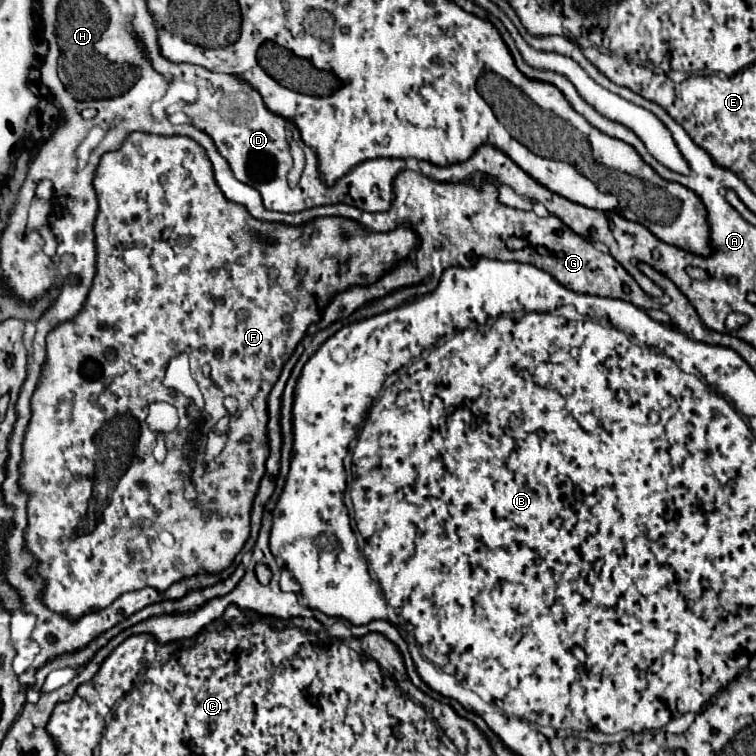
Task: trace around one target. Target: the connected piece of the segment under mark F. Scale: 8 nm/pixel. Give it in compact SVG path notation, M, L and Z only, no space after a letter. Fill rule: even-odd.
M131 133L125 145L121 147L121 151L103 155L97 167L93 185L99 197L99 215L95 221L97 275L93 279L93 287L87 297L87 303L83 311L77 315L77 319L55 327L47 337L47 363L43 365L41 383L37 391L33 393L33 419L25 435L25 455L21 463L21 487L31 495L29 505L27 505L29 525L25 531L25 539L27 539L29 551L35 557L39 557L39 575L47 583L43 601L51 611L65 613L65 615L69 613L71 619L85 615L85 611L107 607L109 603L113 603L113 599L117 599L119 595L127 591L137 591L147 585L157 587L157 591L165 591L169 585L173 585L177 579L183 579L185 575L195 575L197 571L223 571L231 565L231 561L235 559L235 555L241 551L241 547L245 545L249 537L251 505L253 505L259 481L265 475L265 459L269 455L269 441L265 435L265 427L269 419L267 417L267 395L273 389L273 383L277 383L281 369L285 365L285 359L289 359L289 355L295 351L307 327L321 319L323 293L329 299L337 291L343 291L351 285L369 285L377 281L397 261L407 259L409 253L413 253L419 245L417 235L407 225L401 225L395 231L387 231L387 233L371 233L371 231L365 231L355 221L347 221L341 217L319 217L299 227L259 221L251 217L243 205L237 205L225 199L223 191L215 183L213 165L209 163L205 149L197 141L189 137L179 137L179 135L161 137L161 135L149 135L149 133ZM181 351L189 355L191 365L193 365L193 375L199 387L217 387L219 393L233 395L239 403L237 413L231 415L229 441L223 449L223 473L227 475L223 475L223 481L217 483L215 493L211 493L211 497L207 495L207 505L201 505L197 501L187 501L183 497L181 457L169 455L165 463L157 463L153 459L155 433L145 423L149 405L155 401L165 401L171 405L187 405L187 401L175 401L175 391L167 389L161 383L169 359ZM203 365L211 367L209 377L203 375L201 371ZM127 413L131 413L139 421L139 427L123 427L127 425L123 421ZM119 465L129 465L121 477L119 477Z

